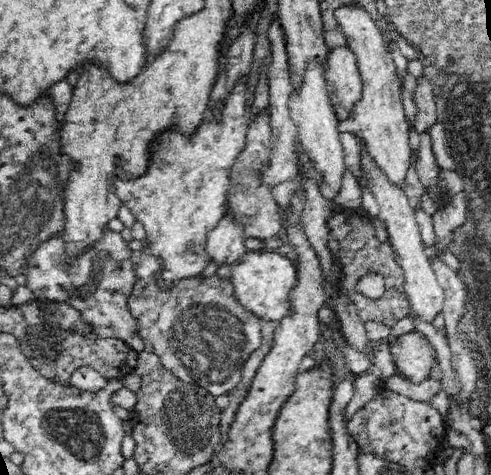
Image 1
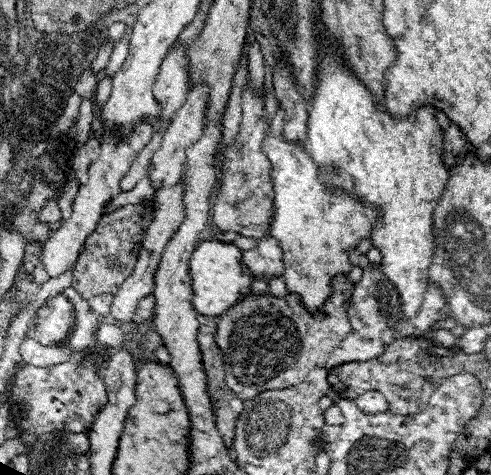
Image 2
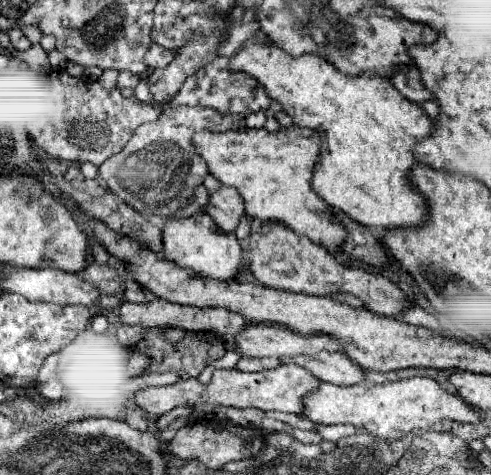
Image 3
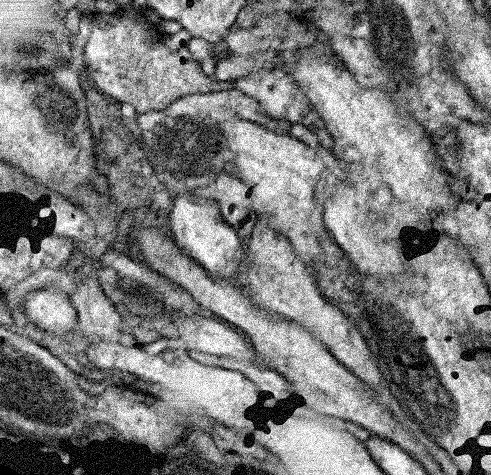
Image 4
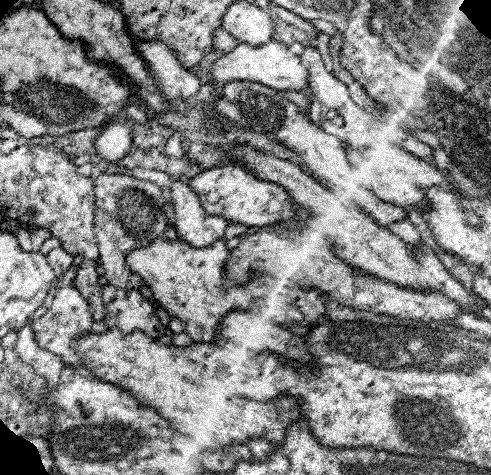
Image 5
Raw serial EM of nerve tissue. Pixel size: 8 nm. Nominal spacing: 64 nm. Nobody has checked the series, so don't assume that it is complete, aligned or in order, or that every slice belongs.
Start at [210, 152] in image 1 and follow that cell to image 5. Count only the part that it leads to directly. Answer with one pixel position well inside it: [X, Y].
[186, 281]

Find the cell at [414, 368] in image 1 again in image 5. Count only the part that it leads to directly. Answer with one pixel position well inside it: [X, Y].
[247, 23]

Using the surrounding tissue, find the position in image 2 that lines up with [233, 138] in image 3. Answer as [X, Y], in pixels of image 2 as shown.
[328, 293]

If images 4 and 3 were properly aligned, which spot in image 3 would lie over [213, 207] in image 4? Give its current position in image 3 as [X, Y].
[204, 222]

